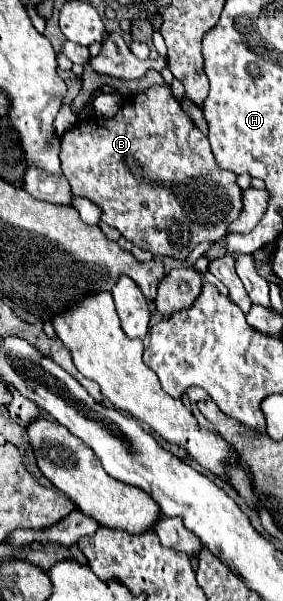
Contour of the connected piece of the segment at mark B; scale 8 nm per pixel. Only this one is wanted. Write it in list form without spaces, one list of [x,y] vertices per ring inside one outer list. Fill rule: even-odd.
[[[155,85],[155,87],[151,87],[151,89],[147,89],[147,91],[139,93],[139,95],[133,95],[129,99],[125,99],[125,103],[121,105],[119,113],[113,119],[93,117],[91,121],[79,123],[73,129],[69,129],[61,137],[61,163],[63,163],[63,173],[65,173],[65,177],[67,177],[69,185],[71,185],[71,191],[75,195],[81,195],[81,197],[87,197],[87,199],[95,201],[103,209],[103,217],[101,217],[103,223],[115,227],[135,247],[145,249],[145,251],[151,251],[155,257],[173,257],[173,259],[185,261],[189,257],[189,251],[193,251],[193,247],[197,247],[197,243],[203,243],[203,241],[215,243],[215,241],[219,241],[225,235],[229,223],[233,223],[239,217],[241,207],[243,207],[241,205],[241,189],[237,185],[237,175],[233,171],[221,169],[215,163],[207,135],[203,135],[197,129],[197,125],[191,121],[191,117],[181,109],[181,103],[175,97],[171,97],[171,91],[167,87],[161,87],[161,85]]]

